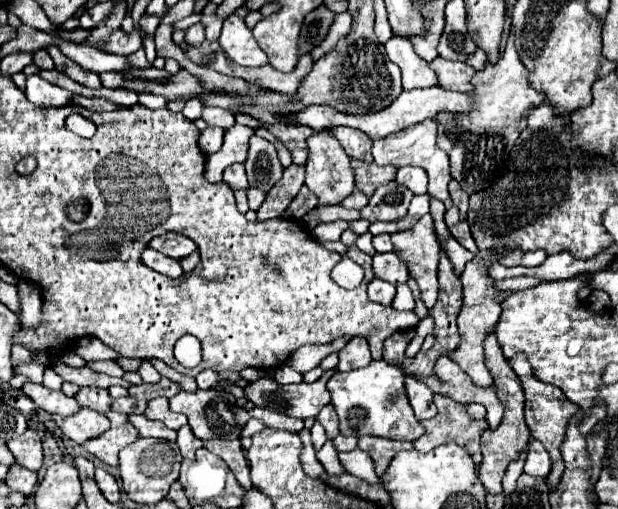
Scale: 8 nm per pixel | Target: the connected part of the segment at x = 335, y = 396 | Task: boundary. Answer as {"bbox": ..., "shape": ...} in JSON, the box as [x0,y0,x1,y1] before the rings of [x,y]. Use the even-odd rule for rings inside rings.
{"bbox":[327,361,425,441],"shape":[[[371,361],[363,369],[353,369],[347,373],[337,371],[327,389],[331,393],[331,405],[337,409],[339,427],[345,435],[379,435],[387,439],[401,439],[401,441],[415,441],[419,439],[425,429],[415,419],[413,409],[405,395],[405,373],[395,365],[387,365],[381,361]]]}

